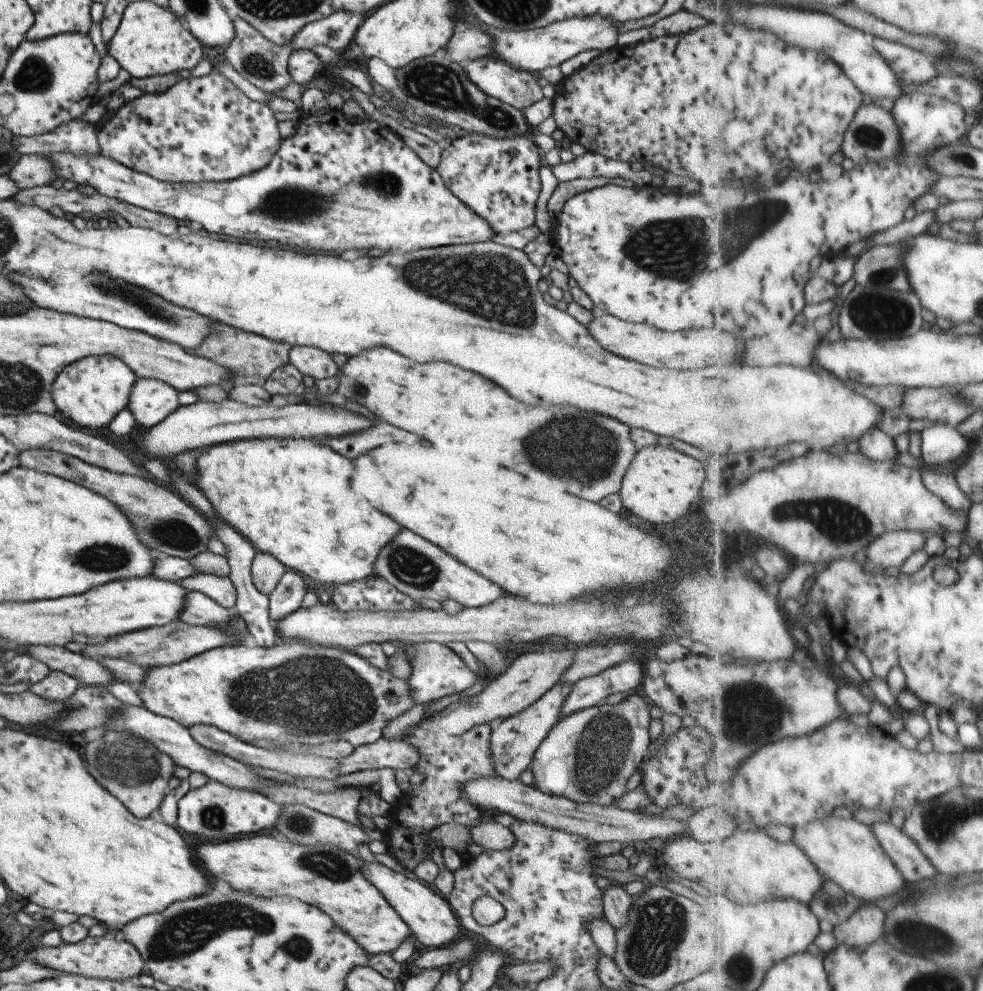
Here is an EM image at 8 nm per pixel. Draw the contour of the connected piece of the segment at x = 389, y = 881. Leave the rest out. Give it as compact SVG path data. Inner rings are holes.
M357 856L357 858L361 863L361 871L365 880L368 880L369 884L381 893L387 904L401 917L414 935L418 946L429 946L434 949L462 937L464 933L461 926L445 898L435 894L431 888L425 888L421 882L404 876L403 872L390 870L377 861L365 862L360 857Z

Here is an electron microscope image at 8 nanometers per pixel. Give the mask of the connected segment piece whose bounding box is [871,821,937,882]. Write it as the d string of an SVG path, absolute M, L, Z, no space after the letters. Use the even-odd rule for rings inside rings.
M889 821L872 824L871 828L900 872L909 878L909 882L923 882L937 874L930 858L921 852L919 845L903 829Z

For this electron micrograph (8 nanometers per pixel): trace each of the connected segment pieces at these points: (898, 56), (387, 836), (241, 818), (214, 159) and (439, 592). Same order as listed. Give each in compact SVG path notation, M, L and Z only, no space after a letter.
M879 37L874 40L877 52L884 56L905 83L926 83L941 74L932 57L920 50Z
M481 723L469 728L461 736L442 735L439 733L433 733L427 735L421 741L414 741L415 738L407 737L405 742L412 746L419 753L418 761L412 768L413 772L419 772L423 776L423 780L416 786L413 786L409 798L404 797L401 794L402 799L400 802L391 805L388 811L389 820L391 820L391 826L384 832L383 842L386 844L387 853L395 860L401 868L409 871L413 871L415 866L429 858L431 852L433 852L433 840L429 839L429 832L441 824L463 824L467 828L471 829L475 827L481 820L491 817L493 813L489 810L484 810L483 807L476 807L472 805L467 799L464 799L460 792L461 786L469 781L475 781L480 778L493 778L499 776L496 774L496 770L490 755L490 728L489 724Z
M210 780L197 789L189 789L178 800L178 816L174 824L183 832L194 834L197 838L212 843L235 839L234 836L237 834L255 834L263 828L272 828L282 806L271 802L257 791L229 788L220 782Z
M210 70L209 74L200 77L188 77L180 80L162 93L145 93L137 98L125 101L118 109L114 110L114 114L104 126L97 130L96 137L100 154L104 157L111 158L117 161L120 165L130 168L131 170L149 175L151 178L160 180L166 183L203 183L213 181L220 183L221 181L230 181L245 176L263 168L278 149L281 138L277 129L277 120L273 117L272 110L265 103L250 100L237 89L231 81L221 75L217 70Z
M400 528L394 539L385 543L374 560L373 572L386 580L393 588L413 601L437 601L454 598L464 608L477 608L495 600L501 590L497 584L491 584L483 576L464 564L457 562L452 556L443 552L437 545L421 538L414 532Z

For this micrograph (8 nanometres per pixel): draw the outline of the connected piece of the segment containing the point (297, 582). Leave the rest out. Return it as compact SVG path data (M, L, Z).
M288 569L283 573L273 592L268 596L268 614L271 624L299 608L303 596L310 591L310 581L297 571Z

